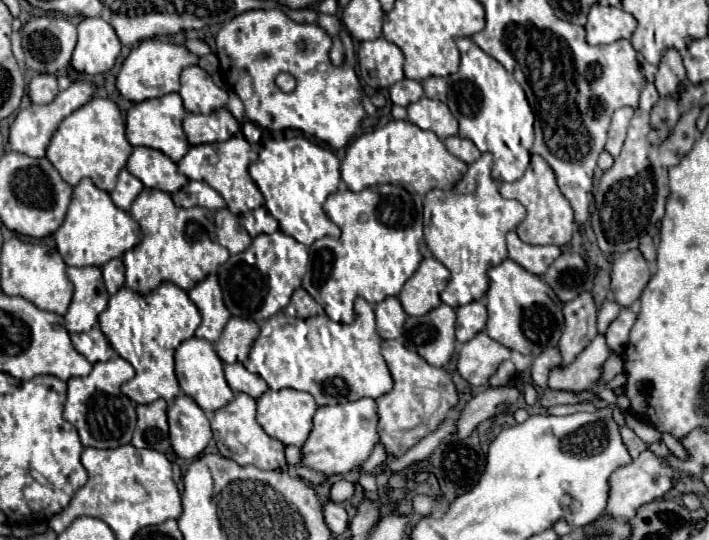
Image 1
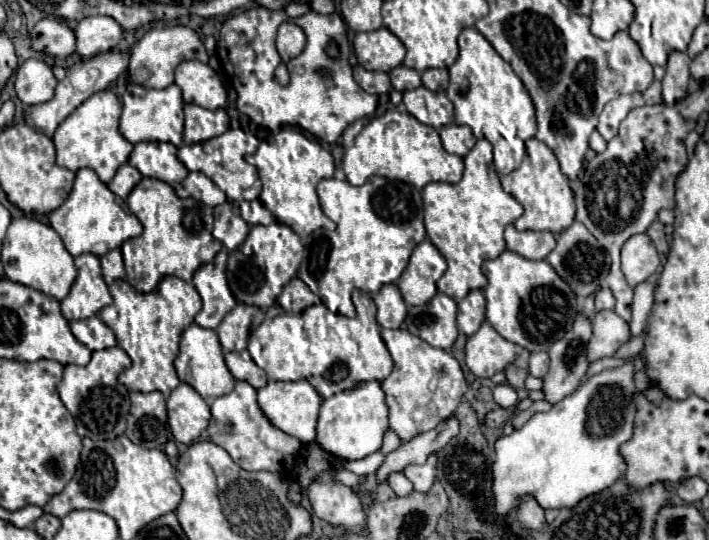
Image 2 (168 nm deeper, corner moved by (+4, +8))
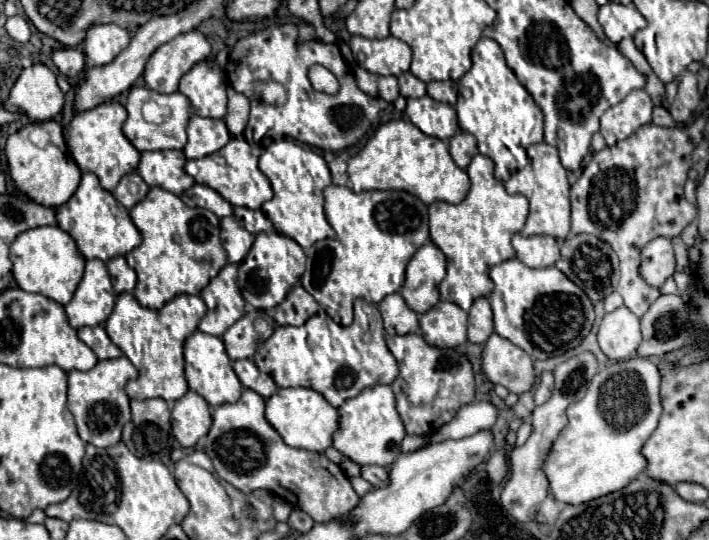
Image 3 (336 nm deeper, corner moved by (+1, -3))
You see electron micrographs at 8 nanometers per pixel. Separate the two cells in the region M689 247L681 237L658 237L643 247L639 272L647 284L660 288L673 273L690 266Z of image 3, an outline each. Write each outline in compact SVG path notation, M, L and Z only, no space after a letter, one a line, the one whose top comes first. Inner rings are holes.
M658 237L643 247L639 272L647 284L660 288L676 272L672 239Z
M673 237L672 244L676 257L676 270L679 272L685 272L690 266L689 247L683 243L681 237Z

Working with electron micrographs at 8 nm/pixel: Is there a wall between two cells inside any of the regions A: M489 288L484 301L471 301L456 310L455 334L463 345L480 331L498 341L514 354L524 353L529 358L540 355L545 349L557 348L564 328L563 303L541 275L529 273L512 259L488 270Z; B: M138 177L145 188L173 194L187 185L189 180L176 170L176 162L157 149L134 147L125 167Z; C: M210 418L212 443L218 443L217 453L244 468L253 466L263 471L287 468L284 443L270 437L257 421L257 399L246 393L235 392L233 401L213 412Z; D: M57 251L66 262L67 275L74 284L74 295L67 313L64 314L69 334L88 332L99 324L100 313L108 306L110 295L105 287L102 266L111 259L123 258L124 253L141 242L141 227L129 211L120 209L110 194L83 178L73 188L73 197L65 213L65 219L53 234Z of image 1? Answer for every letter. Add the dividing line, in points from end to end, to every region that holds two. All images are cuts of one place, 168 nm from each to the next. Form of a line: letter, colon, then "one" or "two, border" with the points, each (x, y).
A: two, border (484, 301), (483, 303), (486, 308), (485, 330)
B: one
C: one
D: two, border (67, 266), (95, 265), (100, 268)

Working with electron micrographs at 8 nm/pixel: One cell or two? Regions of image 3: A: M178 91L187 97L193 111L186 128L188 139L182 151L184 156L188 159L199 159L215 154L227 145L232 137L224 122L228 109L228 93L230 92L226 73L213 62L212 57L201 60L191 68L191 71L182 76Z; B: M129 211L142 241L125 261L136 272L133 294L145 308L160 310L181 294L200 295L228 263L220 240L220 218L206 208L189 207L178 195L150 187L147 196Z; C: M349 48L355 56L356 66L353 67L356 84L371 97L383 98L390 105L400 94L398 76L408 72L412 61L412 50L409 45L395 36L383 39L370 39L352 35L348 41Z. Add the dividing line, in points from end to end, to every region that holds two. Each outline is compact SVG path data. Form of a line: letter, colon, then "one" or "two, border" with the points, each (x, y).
A: two, border (193, 114), (208, 117), (223, 119)
B: one
C: two, border (356, 65), (361, 65), (373, 73), (397, 77)

